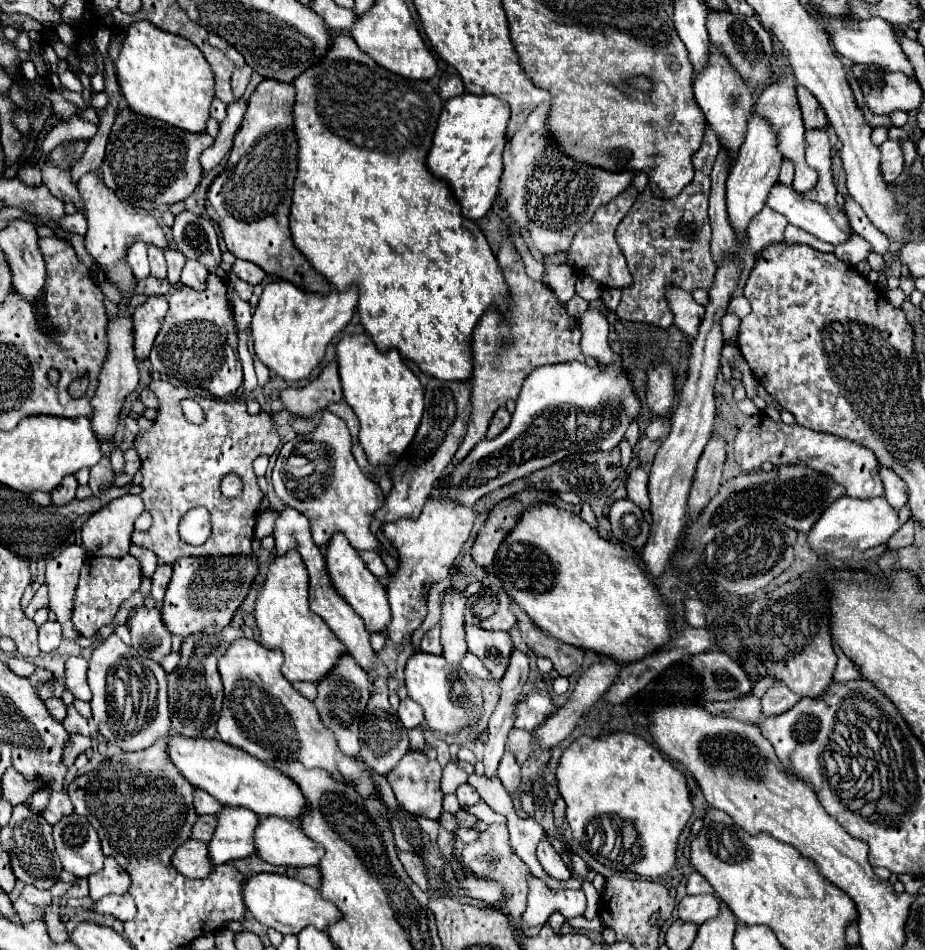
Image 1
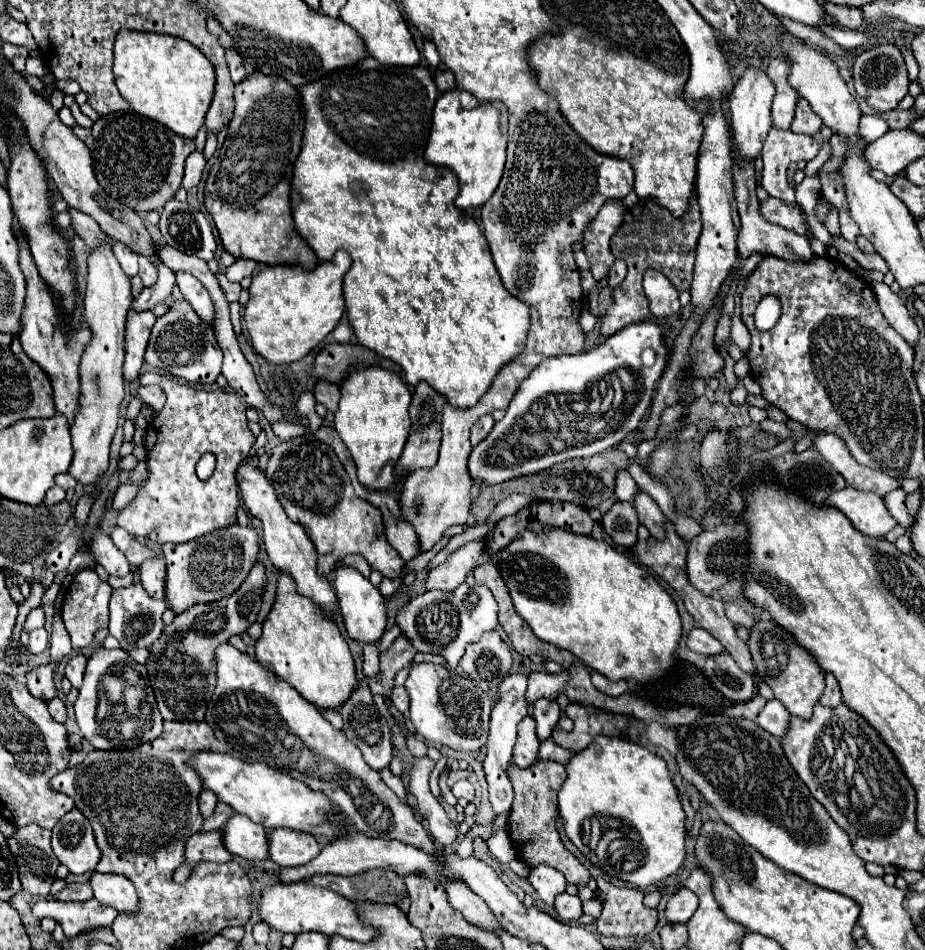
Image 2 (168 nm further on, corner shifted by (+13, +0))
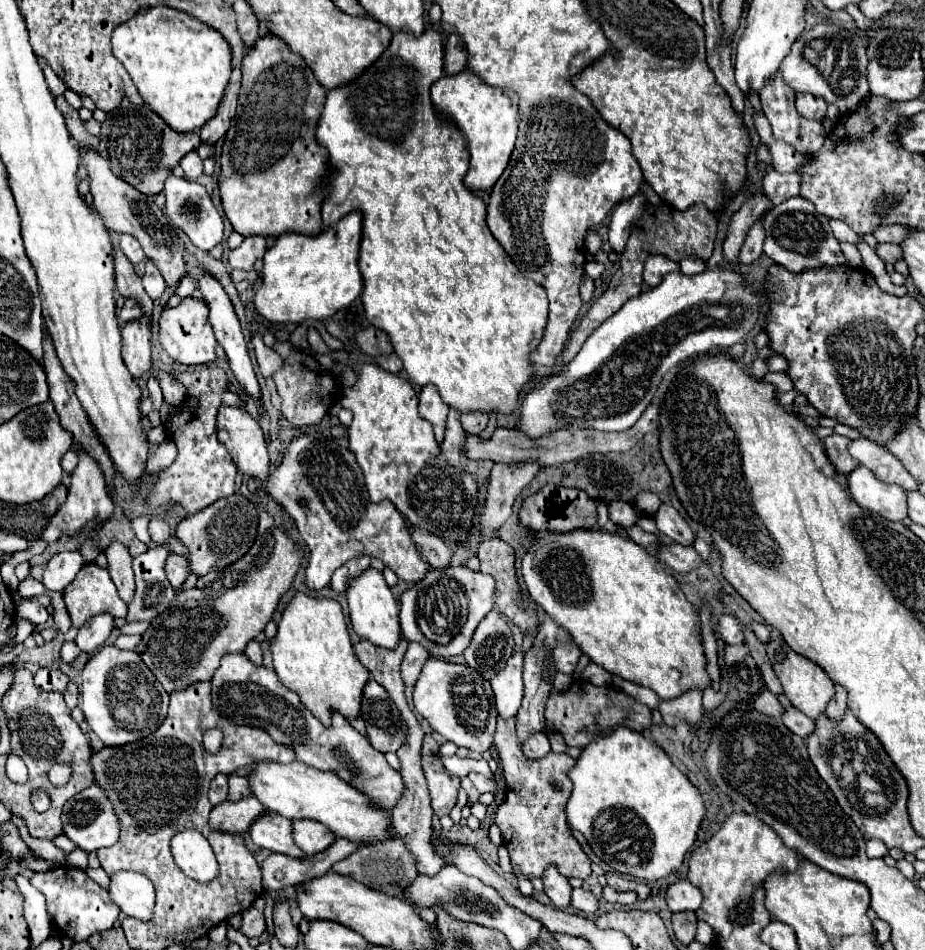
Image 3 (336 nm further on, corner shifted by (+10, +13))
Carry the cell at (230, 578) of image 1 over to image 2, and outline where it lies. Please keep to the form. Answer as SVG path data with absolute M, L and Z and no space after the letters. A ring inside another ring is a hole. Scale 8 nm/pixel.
M231 524L201 538L181 544L163 544L163 556L167 560L167 606L175 612L185 612L199 602L221 600L233 594L259 554L259 536L251 526Z

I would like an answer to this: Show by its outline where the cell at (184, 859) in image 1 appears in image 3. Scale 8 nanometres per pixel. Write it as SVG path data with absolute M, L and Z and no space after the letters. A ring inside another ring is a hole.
M248 795L248 797L240 799L238 803L224 801L210 811L210 827L214 831L242 835L248 831L250 823L264 811L266 809L256 801L254 795Z

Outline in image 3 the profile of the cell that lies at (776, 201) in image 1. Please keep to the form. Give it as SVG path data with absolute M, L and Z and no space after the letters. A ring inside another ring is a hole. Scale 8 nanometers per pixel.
M880 243L880 245L876 245L874 251L884 263L896 263L900 259L900 247L892 245L892 243Z

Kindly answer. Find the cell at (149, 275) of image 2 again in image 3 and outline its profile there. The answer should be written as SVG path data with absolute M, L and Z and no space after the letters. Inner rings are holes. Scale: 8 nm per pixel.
M146 259L146 273L144 273L144 277L142 277L142 283L144 283L146 293L148 293L152 299L158 299L158 297L164 293L164 289L166 289L164 277L160 275L160 271L156 271L156 265L154 265L150 259Z

